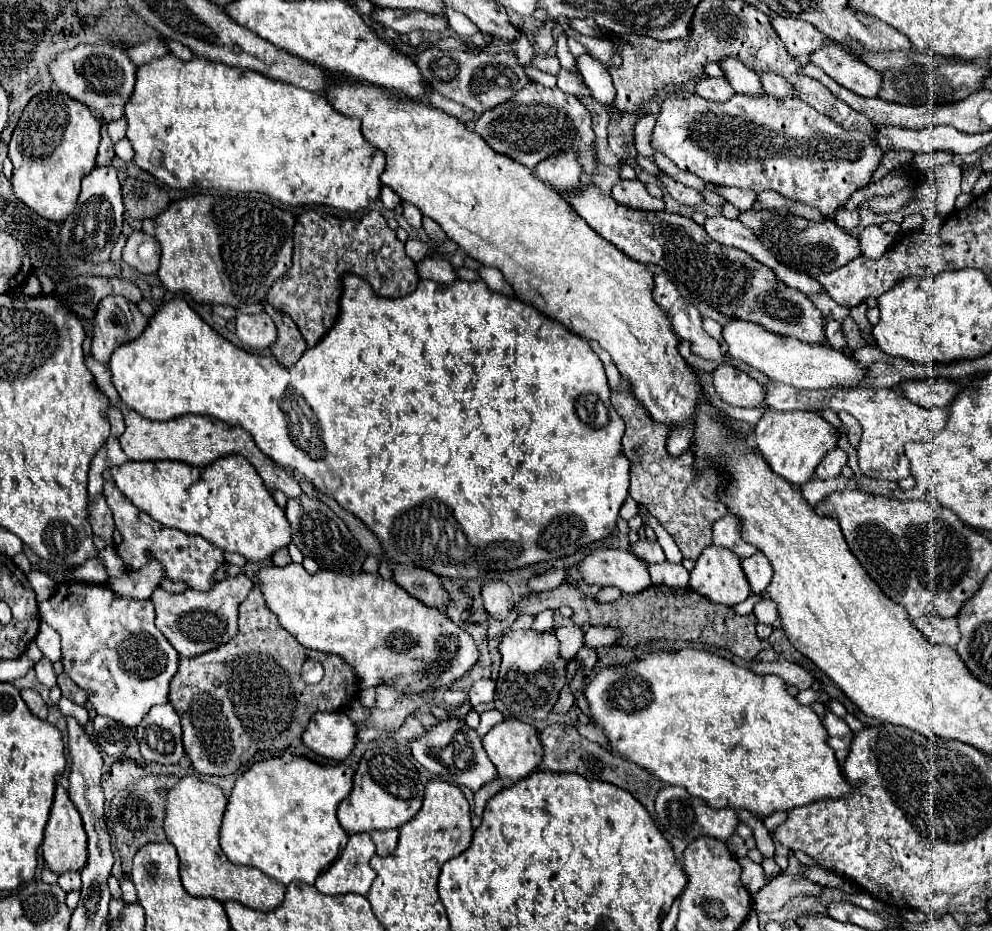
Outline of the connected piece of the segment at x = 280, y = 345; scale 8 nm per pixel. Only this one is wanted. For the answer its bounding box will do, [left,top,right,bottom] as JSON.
[263,301,307,365]

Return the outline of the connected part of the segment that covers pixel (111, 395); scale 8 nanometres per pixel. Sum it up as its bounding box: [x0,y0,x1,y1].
[85,355,120,406]

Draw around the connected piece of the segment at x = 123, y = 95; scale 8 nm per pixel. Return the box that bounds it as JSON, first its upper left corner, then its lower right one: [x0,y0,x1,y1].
[49,45,135,121]

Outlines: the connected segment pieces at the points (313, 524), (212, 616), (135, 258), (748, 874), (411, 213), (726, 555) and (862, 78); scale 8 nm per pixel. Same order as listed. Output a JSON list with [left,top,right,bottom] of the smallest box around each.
[[285,493,367,575],[151,575,253,657],[123,231,161,275],[739,855,769,893],[401,201,423,229],[689,545,751,605],[811,45,881,97]]

